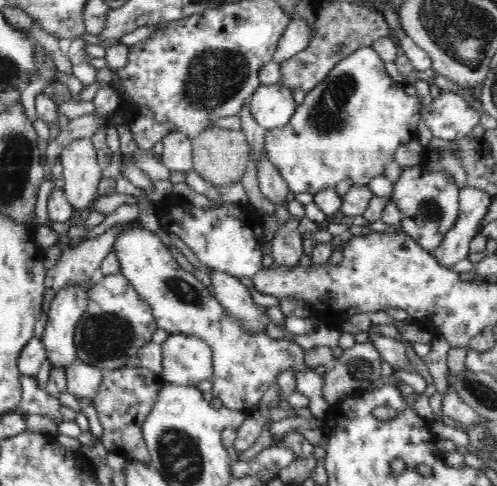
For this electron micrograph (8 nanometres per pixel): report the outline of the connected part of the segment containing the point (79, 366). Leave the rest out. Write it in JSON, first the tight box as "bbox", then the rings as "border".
{"bbox":[66,359,103,401],"border":[[[74,359],[66,368],[67,391],[77,401],[86,398],[93,400],[98,394],[98,387],[102,382],[103,370],[82,360]]]}

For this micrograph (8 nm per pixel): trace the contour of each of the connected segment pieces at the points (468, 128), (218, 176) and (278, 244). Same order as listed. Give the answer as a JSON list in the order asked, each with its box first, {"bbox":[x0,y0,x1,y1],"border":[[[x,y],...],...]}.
[{"bbox":[423,90,481,141],"border":[[[441,90],[425,110],[423,121],[434,137],[454,141],[466,137],[480,123],[481,115],[452,91]]]},{"bbox":[191,126,250,188],"border":[[[214,126],[200,132],[198,136],[192,138],[191,142],[193,145],[193,171],[218,188],[232,184],[232,182],[241,182],[246,167],[250,165],[249,145],[246,136],[241,131]]]},{"bbox":[271,218,303,268],"border":[[[290,218],[277,229],[271,241],[274,266],[286,266],[296,268],[303,255],[302,232],[298,228],[299,222]]]}]

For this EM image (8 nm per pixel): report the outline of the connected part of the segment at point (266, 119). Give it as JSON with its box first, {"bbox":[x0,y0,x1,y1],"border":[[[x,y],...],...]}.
{"bbox":[250,84,299,130],"border":[[[261,84],[250,98],[250,112],[256,123],[267,130],[285,126],[299,105],[292,93],[282,84]]]}

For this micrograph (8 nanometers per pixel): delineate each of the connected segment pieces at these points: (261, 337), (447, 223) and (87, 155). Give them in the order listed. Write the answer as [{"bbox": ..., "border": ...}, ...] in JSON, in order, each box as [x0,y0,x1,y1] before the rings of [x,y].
[{"bbox":[112,224,333,422],"border":[[[128,224],[124,230],[120,230],[118,238],[112,244],[113,250],[117,252],[120,262],[119,272],[130,281],[137,293],[145,299],[152,309],[157,328],[168,331],[168,334],[186,334],[200,337],[208,343],[213,352],[213,373],[210,381],[213,383],[213,396],[219,398],[223,406],[230,410],[242,411],[245,415],[259,411],[259,402],[262,394],[276,381],[276,376],[286,370],[295,370],[297,389],[308,396],[309,408],[315,418],[323,422],[333,413],[333,408],[324,400],[322,386],[324,377],[317,374],[313,369],[308,369],[304,362],[304,349],[302,346],[289,339],[273,339],[268,333],[246,333],[240,327],[240,321],[232,319],[228,311],[220,305],[214,294],[192,273],[183,270],[170,250],[156,233],[152,233],[140,224]]]},{"bbox":[391,168,460,253],"border":[[[404,168],[400,179],[394,184],[391,199],[396,207],[402,211],[402,220],[399,227],[402,232],[411,236],[422,248],[430,253],[437,250],[444,240],[446,233],[454,226],[460,211],[460,189],[455,182],[441,172],[424,172],[423,170],[410,170]]]},{"bbox":[59,137,103,214],"border":[[[91,137],[78,138],[64,146],[59,162],[64,167],[63,192],[68,203],[86,214],[98,198],[97,187],[103,178]]]}]

